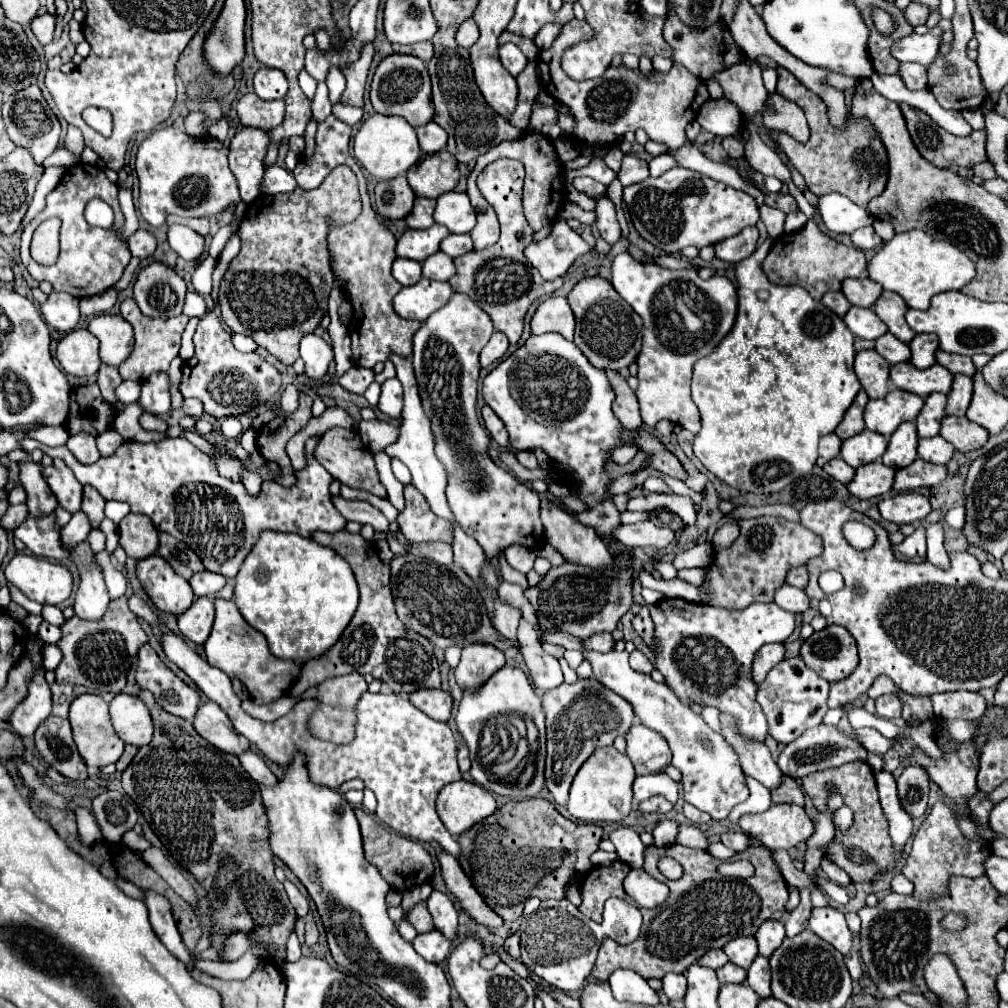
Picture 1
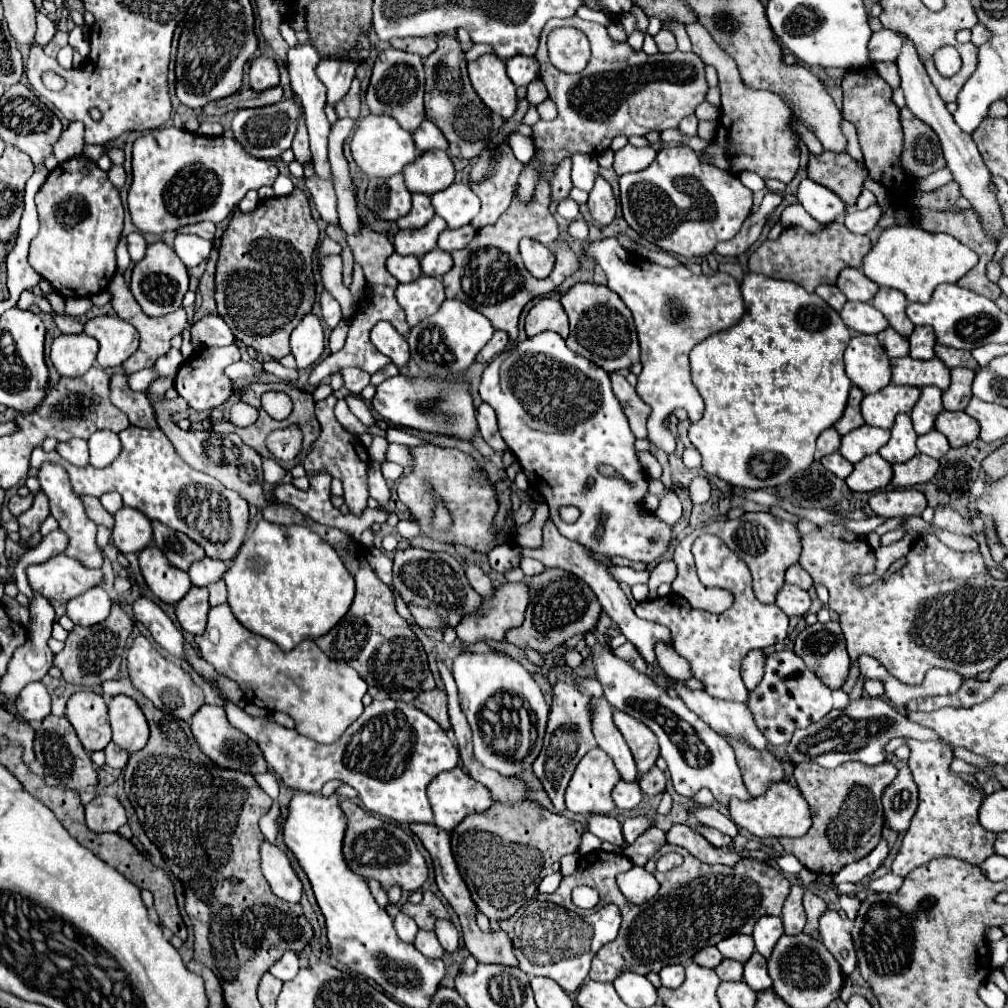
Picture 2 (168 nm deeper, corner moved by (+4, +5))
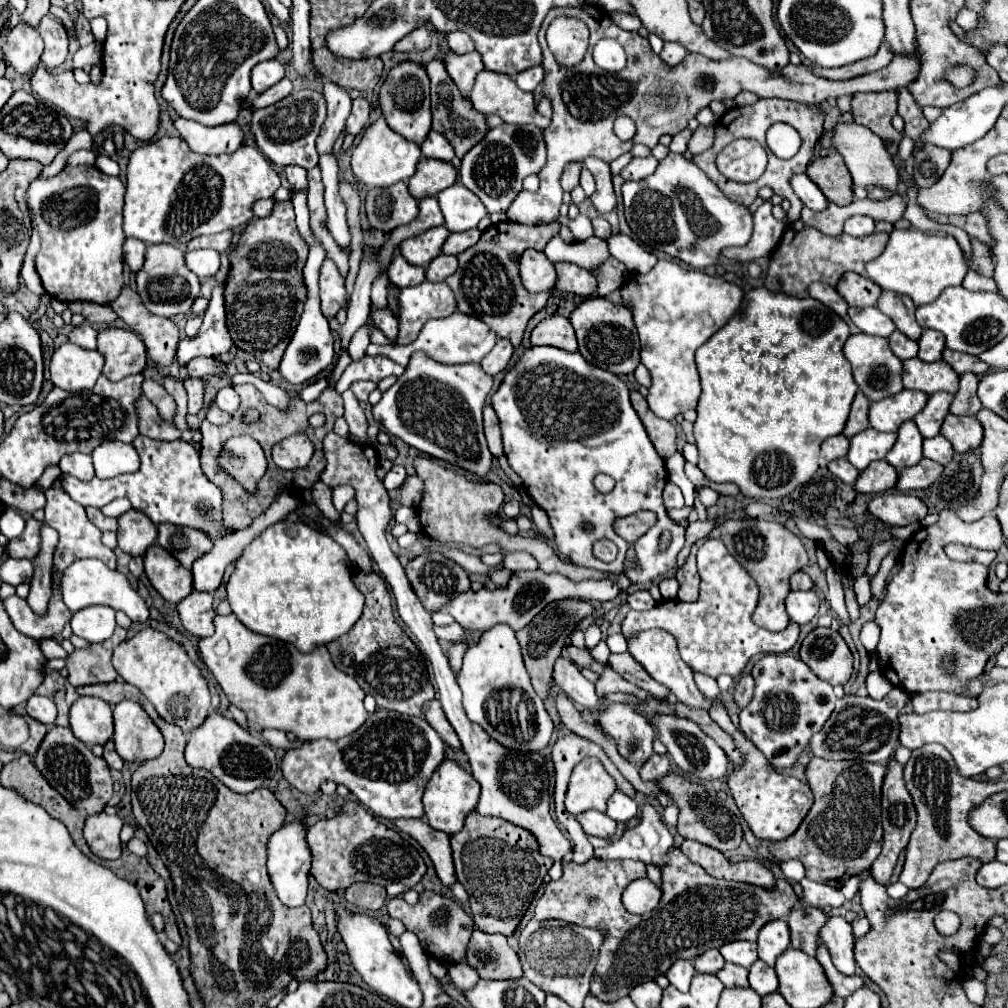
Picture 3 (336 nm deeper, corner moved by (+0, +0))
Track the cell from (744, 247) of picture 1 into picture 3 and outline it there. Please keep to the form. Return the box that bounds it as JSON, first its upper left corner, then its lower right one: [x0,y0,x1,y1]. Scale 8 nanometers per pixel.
[721,202,785,262]

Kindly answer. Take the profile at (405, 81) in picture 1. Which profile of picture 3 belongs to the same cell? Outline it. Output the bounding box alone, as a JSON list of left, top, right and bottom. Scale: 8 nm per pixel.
[379,60,431,144]

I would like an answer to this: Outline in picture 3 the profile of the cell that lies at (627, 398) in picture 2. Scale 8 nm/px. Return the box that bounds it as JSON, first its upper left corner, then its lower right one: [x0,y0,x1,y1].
[631,390,677,458]

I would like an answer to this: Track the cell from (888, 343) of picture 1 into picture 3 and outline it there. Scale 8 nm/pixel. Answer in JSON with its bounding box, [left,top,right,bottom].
[889,330,917,360]

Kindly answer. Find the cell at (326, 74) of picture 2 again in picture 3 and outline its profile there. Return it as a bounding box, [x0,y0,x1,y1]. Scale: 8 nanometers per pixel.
[317,82,353,152]

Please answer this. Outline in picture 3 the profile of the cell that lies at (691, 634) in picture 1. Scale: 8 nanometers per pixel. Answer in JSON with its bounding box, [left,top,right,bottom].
[623,540,799,678]

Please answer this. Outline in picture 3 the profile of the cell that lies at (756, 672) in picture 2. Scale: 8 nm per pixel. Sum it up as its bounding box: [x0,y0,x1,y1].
[735,674,755,708]

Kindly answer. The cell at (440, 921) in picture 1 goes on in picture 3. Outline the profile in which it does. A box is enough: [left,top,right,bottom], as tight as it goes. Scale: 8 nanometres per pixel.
[449,962,479,992]

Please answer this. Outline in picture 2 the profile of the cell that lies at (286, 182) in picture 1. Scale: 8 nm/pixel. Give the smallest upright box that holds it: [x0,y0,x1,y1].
[127,127,277,235]

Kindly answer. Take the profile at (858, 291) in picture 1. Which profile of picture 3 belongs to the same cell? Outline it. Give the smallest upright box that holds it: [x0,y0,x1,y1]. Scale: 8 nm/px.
[837,272,883,308]

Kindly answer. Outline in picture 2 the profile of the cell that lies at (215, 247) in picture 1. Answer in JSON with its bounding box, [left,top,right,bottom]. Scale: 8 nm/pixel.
[239,191,259,213]

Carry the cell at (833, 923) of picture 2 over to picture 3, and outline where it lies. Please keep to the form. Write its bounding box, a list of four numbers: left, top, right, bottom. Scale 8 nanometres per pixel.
[821,916,857,974]

